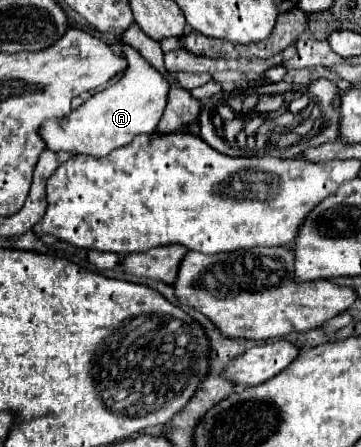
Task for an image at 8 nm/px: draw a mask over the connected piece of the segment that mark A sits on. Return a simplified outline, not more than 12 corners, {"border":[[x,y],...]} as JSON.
{"border":[[124,44],[128,70],[64,118],[52,152],[108,156],[156,130],[166,78]]}

